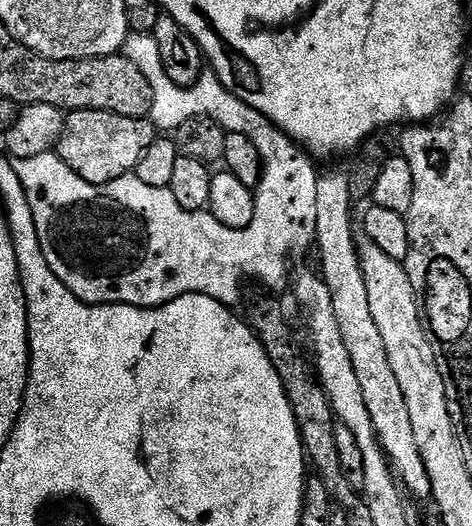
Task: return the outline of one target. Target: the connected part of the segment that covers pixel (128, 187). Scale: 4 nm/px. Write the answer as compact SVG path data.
M131 32L127 41L124 42L122 53L127 59L134 61L134 65L138 65L138 69L142 69L142 77L146 77L146 81L150 81L150 89L154 89L154 108L168 107L168 115L170 118L176 119L175 121L213 119L224 131L242 133L246 137L250 137L250 141L254 141L254 145L258 145L258 153L264 158L264 175L260 179L260 184L254 189L256 204L252 220L250 225L246 225L242 229L227 227L219 223L207 210L187 211L182 209L182 205L178 205L178 201L174 201L174 193L168 188L146 185L143 181L138 181L135 174L124 175L106 185L87 183L82 181L82 177L78 177L78 173L74 173L74 169L70 169L70 165L66 165L66 161L60 159L59 154L47 151L38 157L22 157L19 159L16 169L18 179L22 181L22 187L26 189L26 197L30 200L30 209L34 213L34 225L38 225L38 241L42 241L42 253L46 257L46 265L50 265L50 269L54 269L58 281L62 281L62 285L66 285L66 289L70 289L70 293L74 293L74 297L78 297L83 303L125 303L135 307L161 307L183 295L205 295L225 305L236 305L240 294L244 291L244 279L257 279L258 282L265 283L268 287L280 287L286 281L288 283L290 279L290 273L288 277L288 255L294 254L295 251L304 251L307 247L311 248L316 237L320 175L318 170L316 171L315 165L317 166L317 164L314 162L313 156L295 139L291 139L282 128L274 126L261 111L246 105L246 101L242 101L234 93L230 93L230 89L226 89L226 85L222 85L222 81L217 75L206 73L193 87L174 85L174 81L170 81L170 77L166 77L166 69L162 69L162 57L158 57L158 45L152 39L151 34Z

